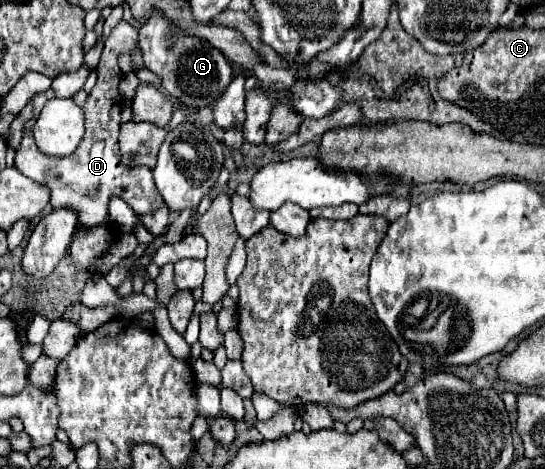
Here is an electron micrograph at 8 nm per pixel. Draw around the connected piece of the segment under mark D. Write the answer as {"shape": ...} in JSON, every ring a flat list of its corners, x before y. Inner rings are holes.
{"shape":[[122,20,112,30,112,34,108,36,104,44,104,52,96,68,98,82,94,84,86,104,82,106,86,116,86,134,74,154,66,158,44,156,36,148,30,132,24,132,22,144,16,152,16,168,28,178,36,182,44,182,52,190,52,200,50,200,52,208,70,208,70,210,76,208,78,230,86,230,104,222,104,218,108,218,108,198,112,196,122,198,138,216,164,206,164,200,160,198,160,192,154,184,152,170,144,166,130,168,130,166,124,166,120,160,118,134,120,134,120,100,122,98,118,92,118,84,122,78,122,72,118,66,118,56,130,54,132,48,136,46,138,46,138,30,132,24]]}

